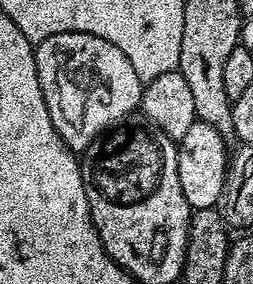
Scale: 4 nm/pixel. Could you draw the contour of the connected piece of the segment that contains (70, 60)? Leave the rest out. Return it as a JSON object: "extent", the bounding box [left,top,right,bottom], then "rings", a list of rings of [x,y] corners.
{"extent":[35,32,144,152],"rings":[[[57,32],[57,36],[49,36],[35,46],[35,63],[49,120],[53,120],[53,128],[57,128],[72,152],[86,151],[102,130],[140,109],[144,79],[133,72],[133,64],[129,64],[125,52],[109,44],[109,40],[101,40],[101,36]]]}

